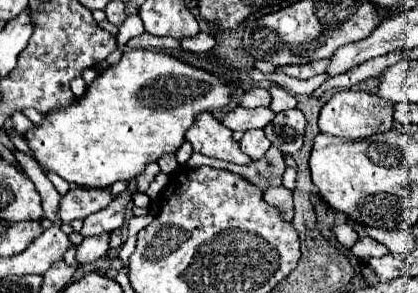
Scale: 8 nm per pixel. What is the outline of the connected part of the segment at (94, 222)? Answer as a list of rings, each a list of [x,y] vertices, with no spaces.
[[[127,185],[127,189],[123,193],[119,193],[117,199],[107,209],[89,215],[83,221],[83,227],[81,227],[79,233],[83,237],[89,237],[89,235],[99,235],[103,231],[117,231],[125,221],[125,211],[127,211],[127,205],[129,205],[131,197],[133,197],[133,193]]]

